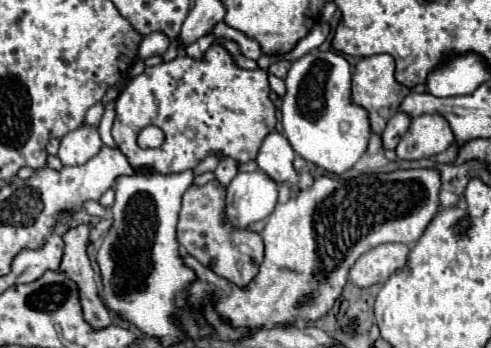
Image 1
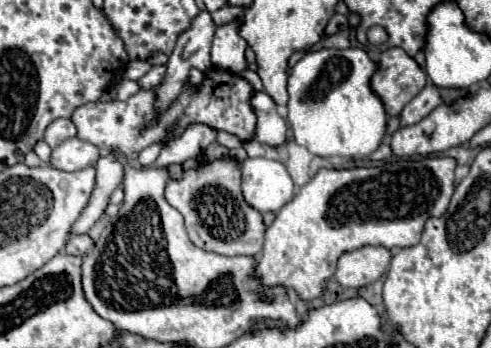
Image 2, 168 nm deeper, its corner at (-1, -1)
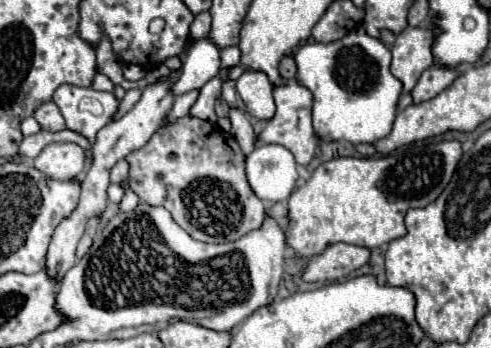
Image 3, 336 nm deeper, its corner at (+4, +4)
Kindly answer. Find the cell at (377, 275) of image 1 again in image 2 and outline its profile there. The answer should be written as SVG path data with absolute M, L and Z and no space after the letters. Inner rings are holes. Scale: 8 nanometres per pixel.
M361 247L339 257L335 279L343 287L365 287L387 273L391 251L387 247Z

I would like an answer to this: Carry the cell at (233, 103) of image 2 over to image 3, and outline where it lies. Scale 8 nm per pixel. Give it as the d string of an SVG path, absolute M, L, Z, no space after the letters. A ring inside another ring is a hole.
M62 84L54 92L52 102L60 108L66 126L84 134L90 142L94 142L94 136L102 126L112 122L112 116L118 110L118 100L112 92L98 92L72 84Z

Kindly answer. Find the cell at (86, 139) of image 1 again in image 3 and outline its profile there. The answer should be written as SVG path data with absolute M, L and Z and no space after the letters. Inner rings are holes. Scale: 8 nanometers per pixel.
M50 144L34 158L34 168L54 180L74 180L84 168L86 152L78 144Z

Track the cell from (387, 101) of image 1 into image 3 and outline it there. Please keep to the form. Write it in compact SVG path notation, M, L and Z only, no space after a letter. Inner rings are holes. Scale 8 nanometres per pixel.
M434 24L408 26L396 36L392 50L392 72L404 84L404 92L410 92L418 82L418 76L434 64L432 44L438 36Z

